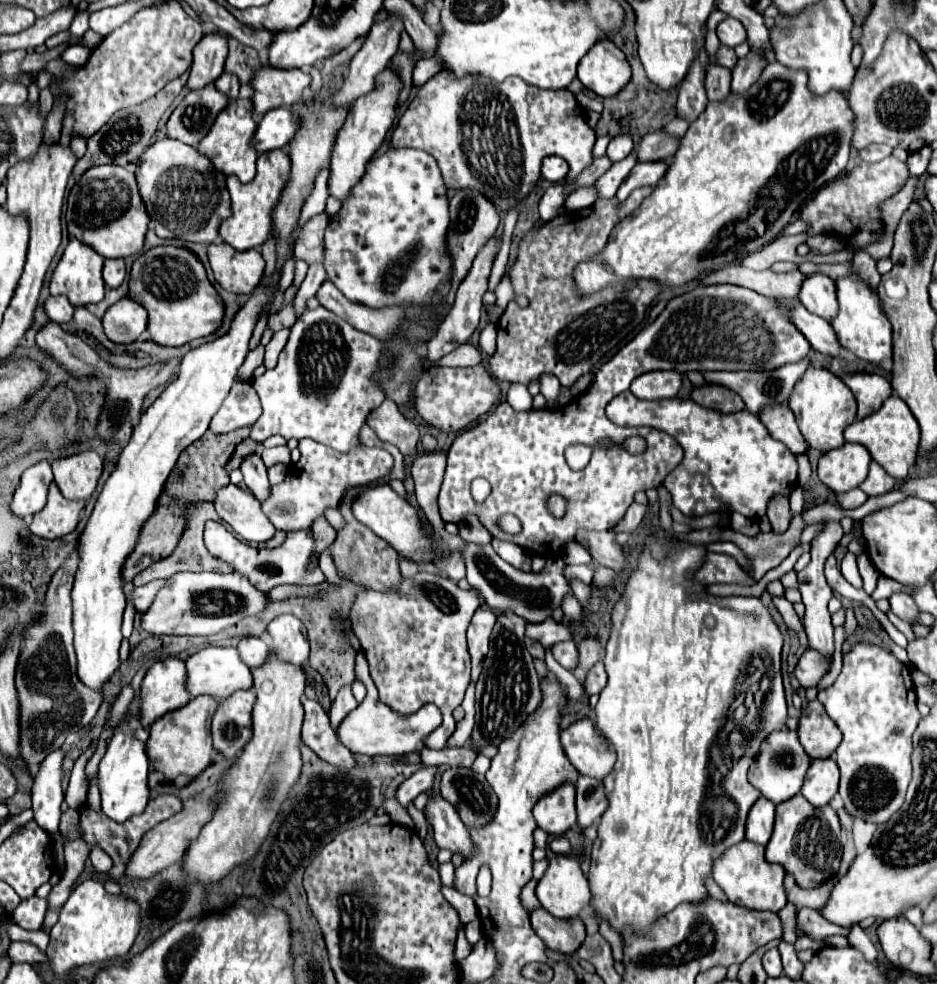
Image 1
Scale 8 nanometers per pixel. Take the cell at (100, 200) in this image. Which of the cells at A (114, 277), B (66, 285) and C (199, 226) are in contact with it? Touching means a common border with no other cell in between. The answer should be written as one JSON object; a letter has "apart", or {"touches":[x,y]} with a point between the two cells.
{"A":{"touches":[115,258]},"B":{"touches":[88,246]},"C":{"touches":[141,197]}}

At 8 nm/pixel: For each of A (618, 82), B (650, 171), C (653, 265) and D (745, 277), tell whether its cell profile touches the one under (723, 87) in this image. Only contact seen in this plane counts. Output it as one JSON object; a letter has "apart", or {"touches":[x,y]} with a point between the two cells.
{"A":"apart","B":"apart","C":{"touches":[720,100]},"D":"apart"}

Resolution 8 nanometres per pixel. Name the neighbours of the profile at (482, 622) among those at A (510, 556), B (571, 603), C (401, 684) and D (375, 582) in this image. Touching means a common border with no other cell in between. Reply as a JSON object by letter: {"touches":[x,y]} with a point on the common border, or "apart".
{"A":"apart","B":"apart","C":{"touches":[467,644]},"D":"apart"}

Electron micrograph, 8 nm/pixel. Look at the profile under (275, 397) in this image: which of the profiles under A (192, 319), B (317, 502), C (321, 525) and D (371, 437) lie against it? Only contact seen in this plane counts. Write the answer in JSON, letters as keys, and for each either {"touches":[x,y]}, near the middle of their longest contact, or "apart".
{"A":"apart","B":{"touches":[328,445]},"C":"apart","D":{"touches":[358,433]}}

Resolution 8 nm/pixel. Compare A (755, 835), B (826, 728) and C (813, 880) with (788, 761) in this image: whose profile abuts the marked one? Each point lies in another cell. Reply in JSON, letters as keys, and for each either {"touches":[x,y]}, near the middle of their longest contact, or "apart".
{"A":{"touches":[768,799]},"B":{"touches":[802,746]},"C":{"touches":[788,799]}}

